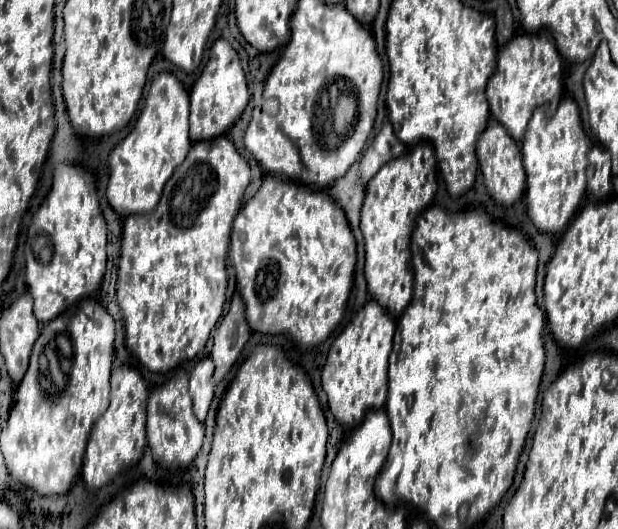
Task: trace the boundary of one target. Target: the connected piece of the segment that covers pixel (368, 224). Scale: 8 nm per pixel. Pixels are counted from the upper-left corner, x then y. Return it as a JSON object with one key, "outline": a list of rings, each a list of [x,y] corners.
{"outline":[[[428,143],[408,149],[406,155],[388,161],[368,183],[360,229],[366,241],[366,281],[370,297],[392,317],[400,317],[410,303],[414,289],[414,269],[410,265],[410,237],[418,213],[432,205],[436,193],[436,157]]]}

